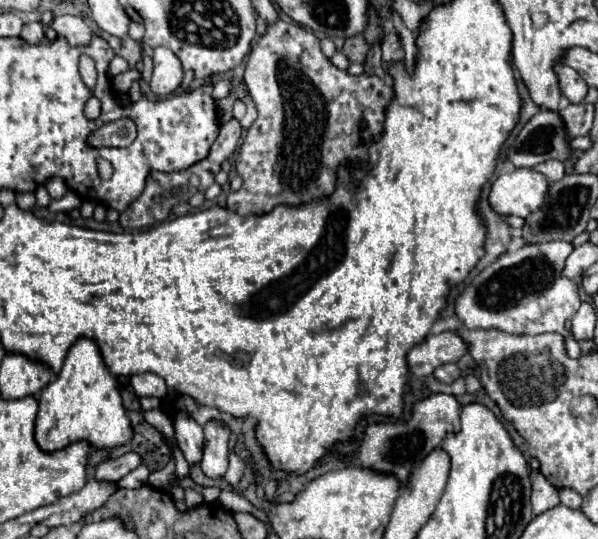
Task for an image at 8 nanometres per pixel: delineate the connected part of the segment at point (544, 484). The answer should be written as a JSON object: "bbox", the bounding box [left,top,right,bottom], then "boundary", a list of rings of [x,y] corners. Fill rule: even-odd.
{"bbox":[530,472,560,516],"boundary":[[[530,472],[530,480],[532,480],[532,508],[536,516],[560,504],[558,490],[540,472]]]}

